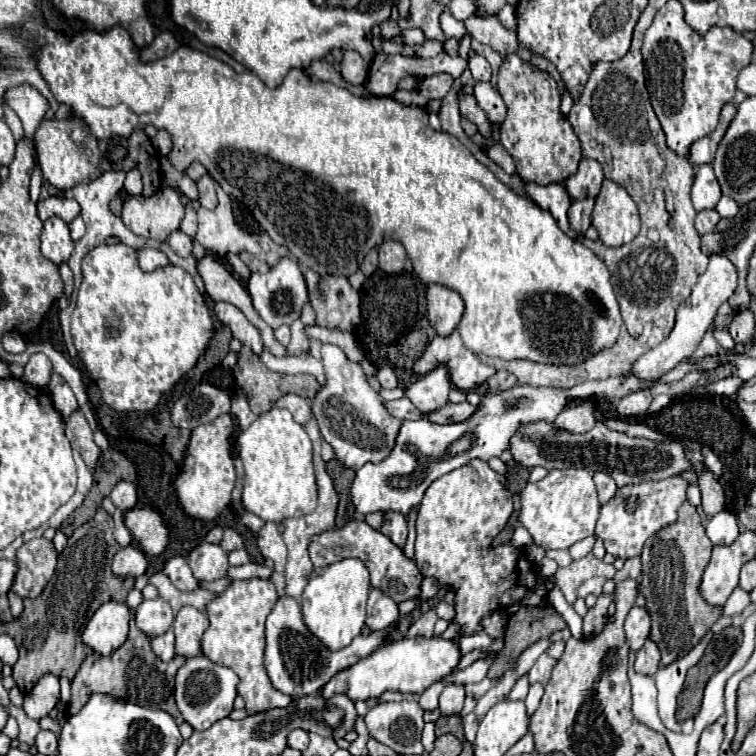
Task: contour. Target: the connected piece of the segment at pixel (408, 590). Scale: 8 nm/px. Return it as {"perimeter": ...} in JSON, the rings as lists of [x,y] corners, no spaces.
{"perimeter":[[[352,520],[344,524],[342,528],[326,530],[326,532],[312,536],[308,552],[310,552],[310,560],[314,568],[326,568],[344,558],[360,558],[370,572],[372,586],[386,592],[398,604],[404,600],[416,600],[420,596],[420,584],[424,576],[416,568],[416,562],[406,558],[404,552],[388,536],[374,530],[364,520]]]}

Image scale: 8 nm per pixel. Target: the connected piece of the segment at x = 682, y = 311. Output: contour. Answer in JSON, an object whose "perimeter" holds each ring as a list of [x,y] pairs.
{"perimeter":[[[712,254],[708,268],[698,278],[698,284],[694,286],[690,298],[684,304],[680,304],[678,316],[676,316],[676,326],[670,332],[670,336],[662,344],[658,344],[658,348],[652,348],[644,356],[640,356],[634,362],[632,374],[642,376],[646,380],[652,380],[652,378],[662,376],[662,372],[668,372],[670,368],[674,368],[674,364],[682,362],[686,356],[692,356],[694,350],[696,350],[696,346],[700,344],[704,332],[714,322],[714,316],[716,316],[718,306],[732,296],[734,288],[736,288],[736,270],[734,270],[734,264],[724,254]]]}

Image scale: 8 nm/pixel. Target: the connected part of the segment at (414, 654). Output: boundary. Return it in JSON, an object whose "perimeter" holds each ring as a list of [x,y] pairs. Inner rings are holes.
{"perimeter":[[[440,636],[434,638],[404,638],[390,642],[386,646],[376,648],[368,658],[362,658],[358,664],[338,672],[324,688],[322,696],[330,698],[334,694],[346,694],[352,702],[356,700],[368,700],[378,698],[386,690],[396,692],[410,692],[410,694],[422,694],[426,688],[430,688],[434,682],[440,682],[448,674],[458,670],[462,652],[456,640],[444,640]]]}

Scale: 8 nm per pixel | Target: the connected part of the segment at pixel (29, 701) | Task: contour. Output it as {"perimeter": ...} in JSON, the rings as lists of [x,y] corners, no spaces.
{"perimeter":[[[46,674],[42,676],[42,680],[38,680],[38,684],[32,688],[30,694],[26,694],[24,698],[24,710],[30,718],[40,720],[44,716],[48,716],[56,704],[60,702],[60,682],[58,676],[54,674]]]}

